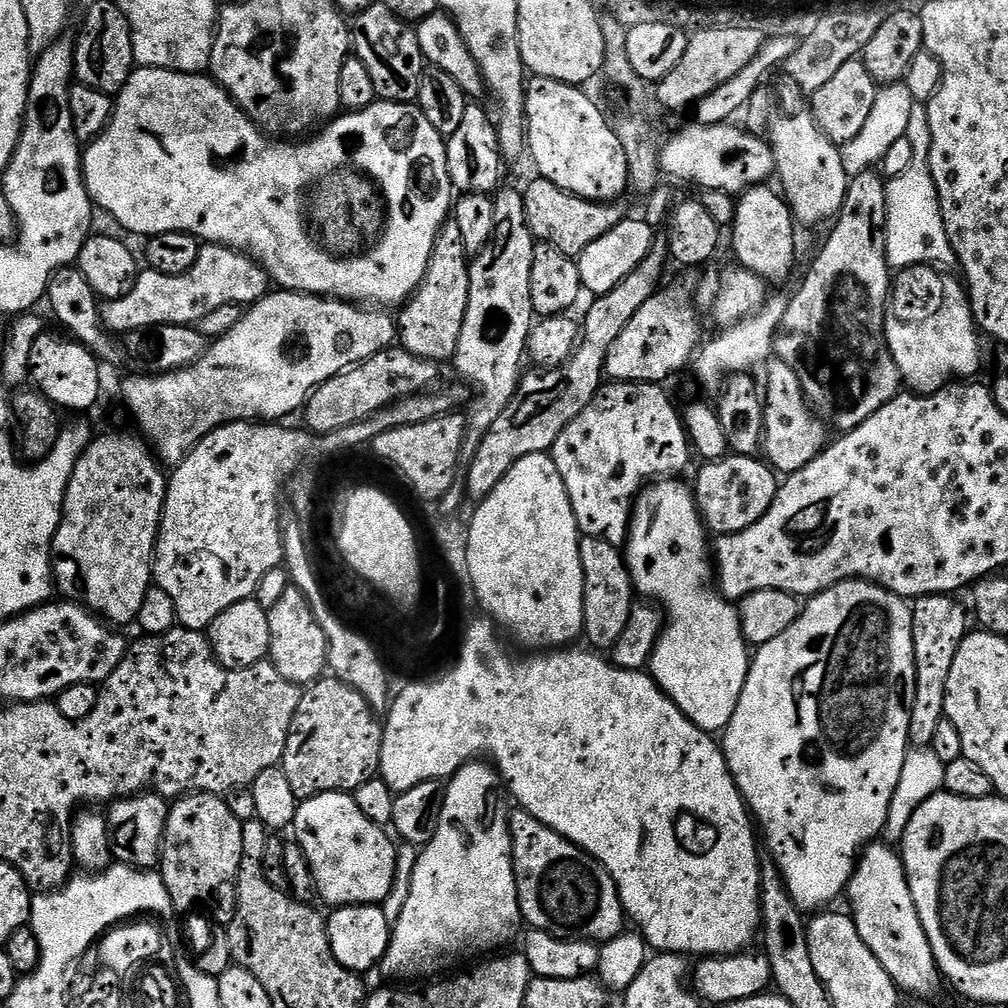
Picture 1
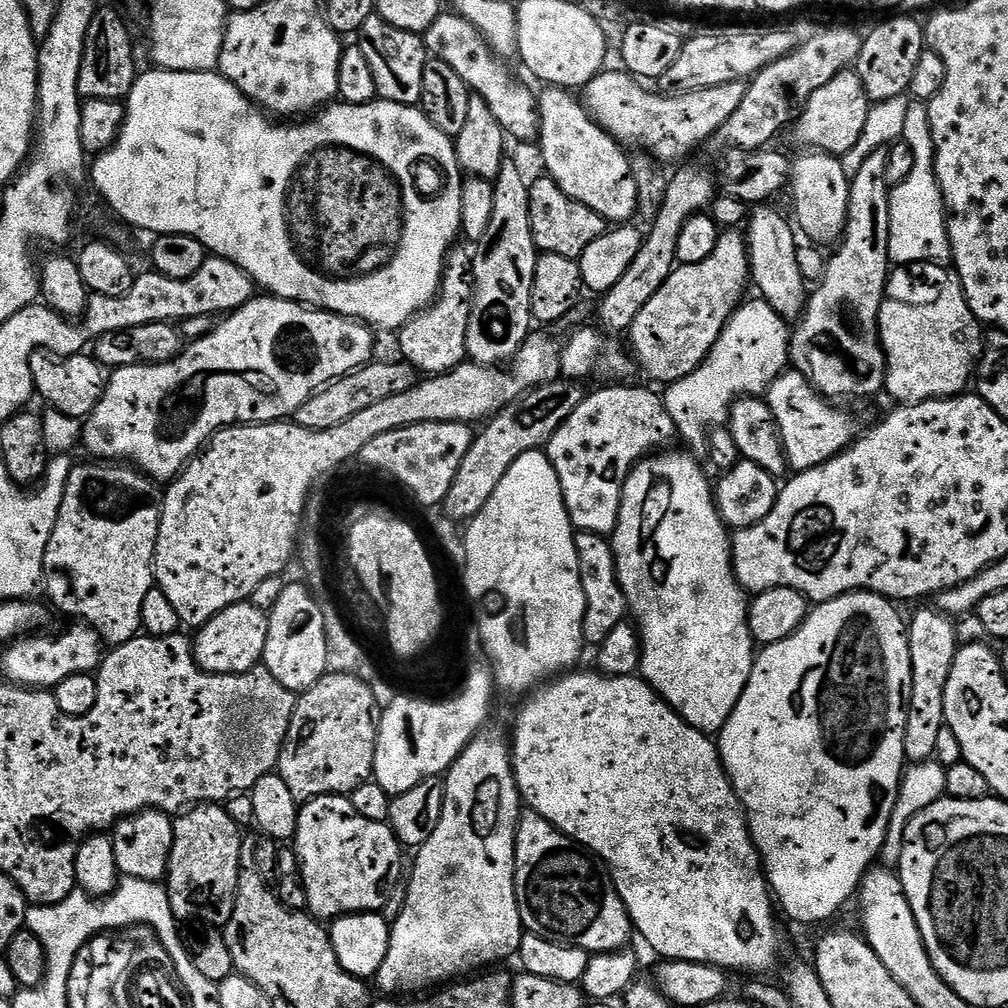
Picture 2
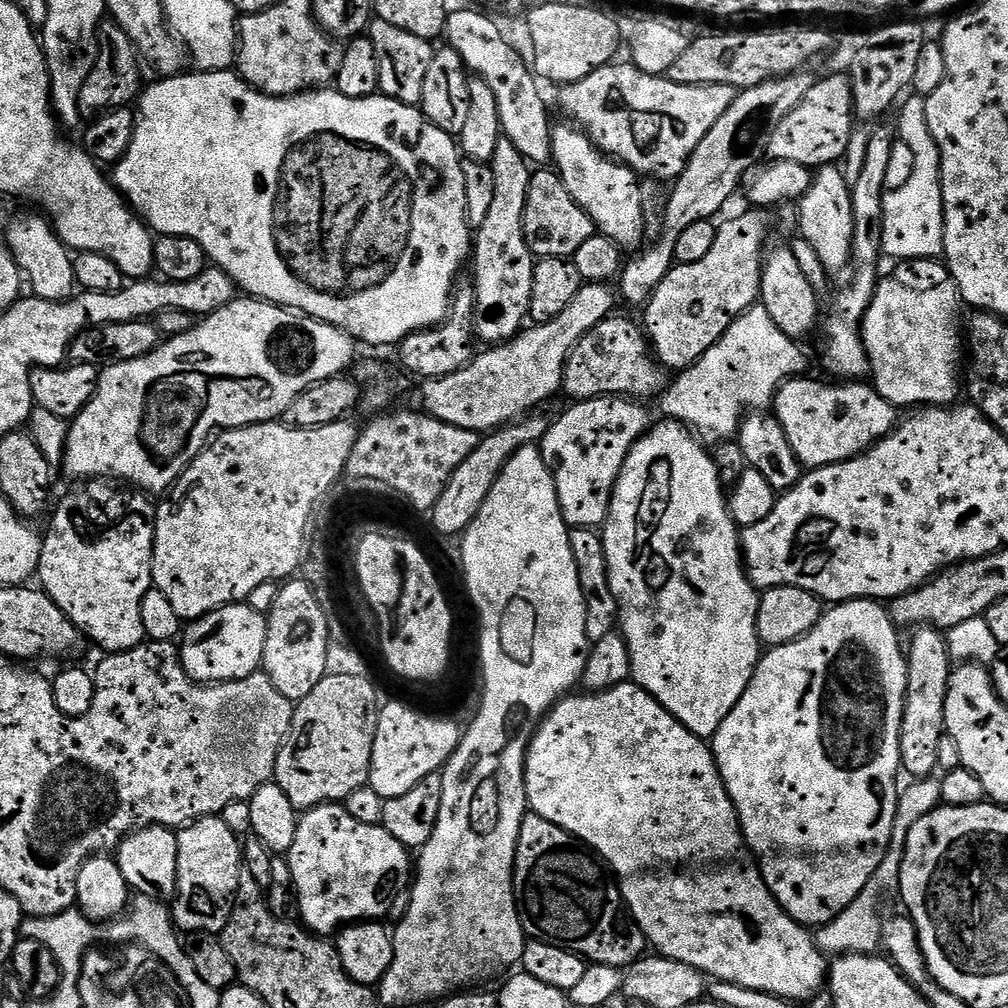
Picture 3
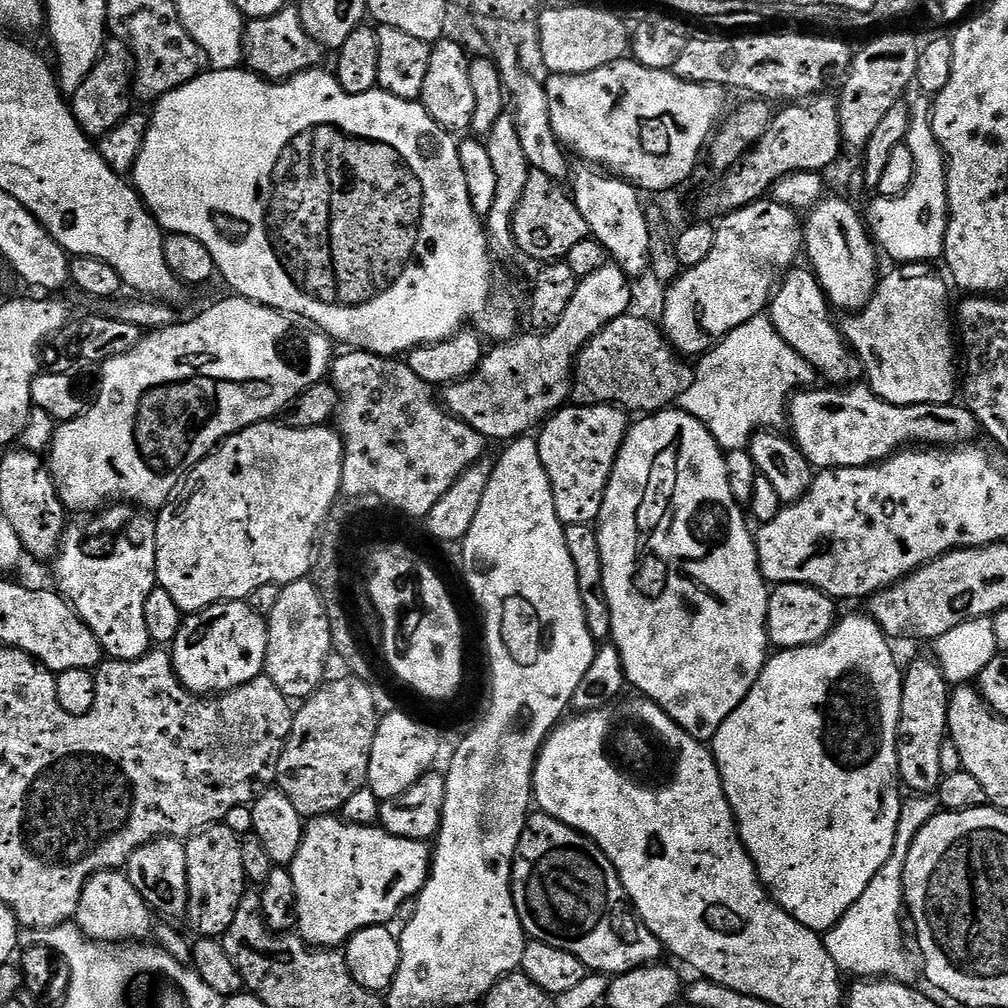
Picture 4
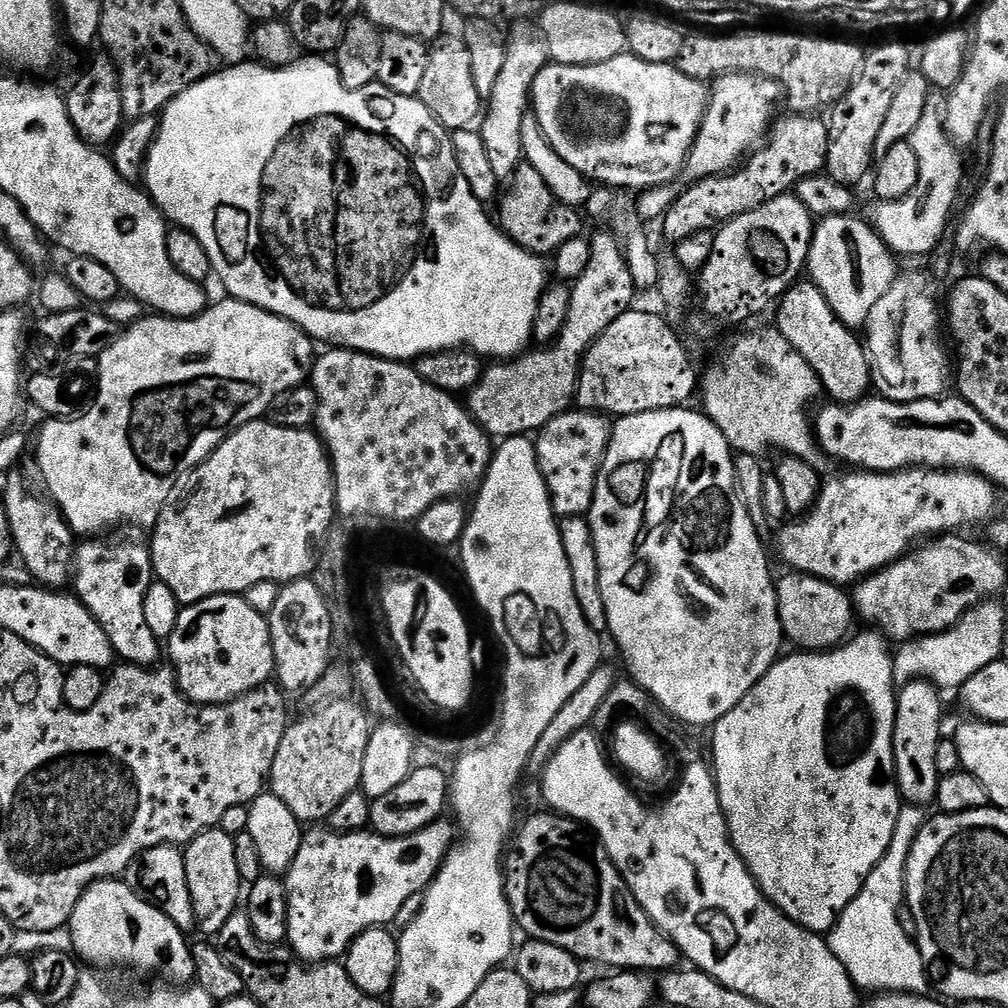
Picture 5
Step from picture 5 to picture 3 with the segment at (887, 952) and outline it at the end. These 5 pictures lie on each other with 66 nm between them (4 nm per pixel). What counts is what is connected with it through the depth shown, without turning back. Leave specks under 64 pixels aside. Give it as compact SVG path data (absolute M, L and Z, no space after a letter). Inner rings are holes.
M913 779L911 783L912 785L909 788L905 787L901 791L900 801L894 814L894 830L890 834L890 846L886 850L878 870L872 875L870 882L862 890L862 894L858 894L858 898L854 898L854 902L850 902L850 906L846 906L846 910L842 910L842 914L838 914L838 918L834 918L828 924L823 925L815 933L814 939L820 947L820 951L829 957L872 954L881 947L884 938L884 920L882 915L880 916L880 895L887 888L895 889L900 883L900 871L904 861L906 842L910 830L914 830L914 822L926 818L926 814L930 814L936 808L941 807L942 804L939 779Z

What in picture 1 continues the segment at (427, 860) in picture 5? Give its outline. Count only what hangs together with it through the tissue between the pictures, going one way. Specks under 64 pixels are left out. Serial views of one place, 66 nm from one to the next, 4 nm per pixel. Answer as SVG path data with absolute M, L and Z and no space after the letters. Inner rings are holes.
M327 792L299 801L294 825L295 843L300 845L302 854L314 874L316 895L329 904L329 909L349 908L355 904L383 905L384 899L396 881L396 849L393 837L387 836L379 824L370 822L362 810L358 810L355 795L346 792Z

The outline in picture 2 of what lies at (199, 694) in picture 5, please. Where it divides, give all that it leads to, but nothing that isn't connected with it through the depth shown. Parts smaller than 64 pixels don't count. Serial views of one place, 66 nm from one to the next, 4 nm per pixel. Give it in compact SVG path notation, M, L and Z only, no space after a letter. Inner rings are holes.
M251 602L235 604L214 614L210 622L202 625L195 633L192 652L204 672L238 676L241 672L249 672L263 661L267 629L268 617L264 610L254 607Z

